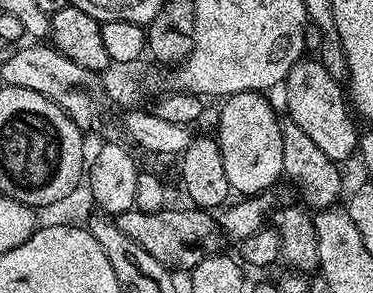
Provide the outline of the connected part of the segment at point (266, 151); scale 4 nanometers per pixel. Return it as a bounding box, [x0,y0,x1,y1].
[217,92,283,197]

